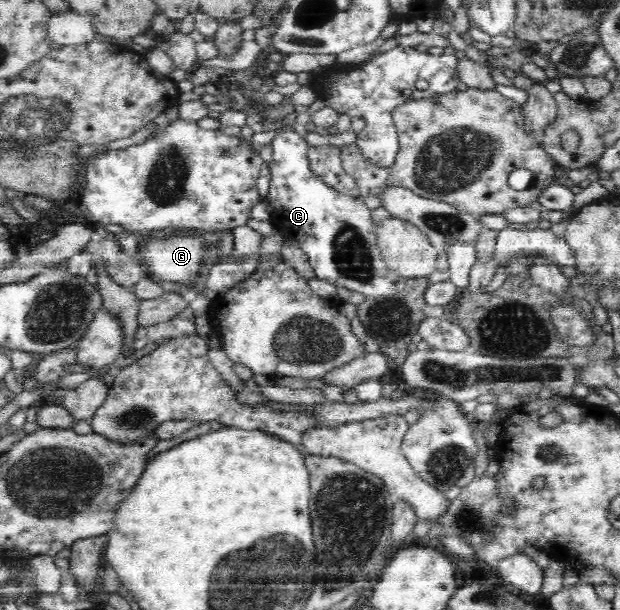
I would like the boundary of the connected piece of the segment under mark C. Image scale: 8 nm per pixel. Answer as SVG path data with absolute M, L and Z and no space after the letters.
M293 128L278 130L271 142L273 160L269 165L271 184L266 202L270 206L270 221L272 226L286 240L294 240L308 257L310 267L314 270L318 280L334 283L336 287L344 288L356 293L362 293L368 298L379 300L387 296L395 296L398 291L406 287L407 278L392 272L384 264L380 249L377 245L375 223L371 219L371 210L360 198L352 198L339 194L322 181L314 178L306 149L308 144Z

